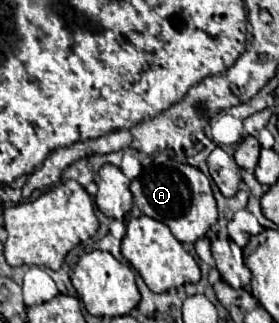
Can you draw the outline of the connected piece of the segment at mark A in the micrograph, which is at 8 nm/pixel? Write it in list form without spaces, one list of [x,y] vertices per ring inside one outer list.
[[[167,162],[157,172],[151,172],[151,166],[147,166],[131,182],[131,192],[141,212],[167,224],[179,242],[195,242],[203,238],[205,232],[217,222],[217,204],[211,192],[211,184],[207,176],[193,166]]]

